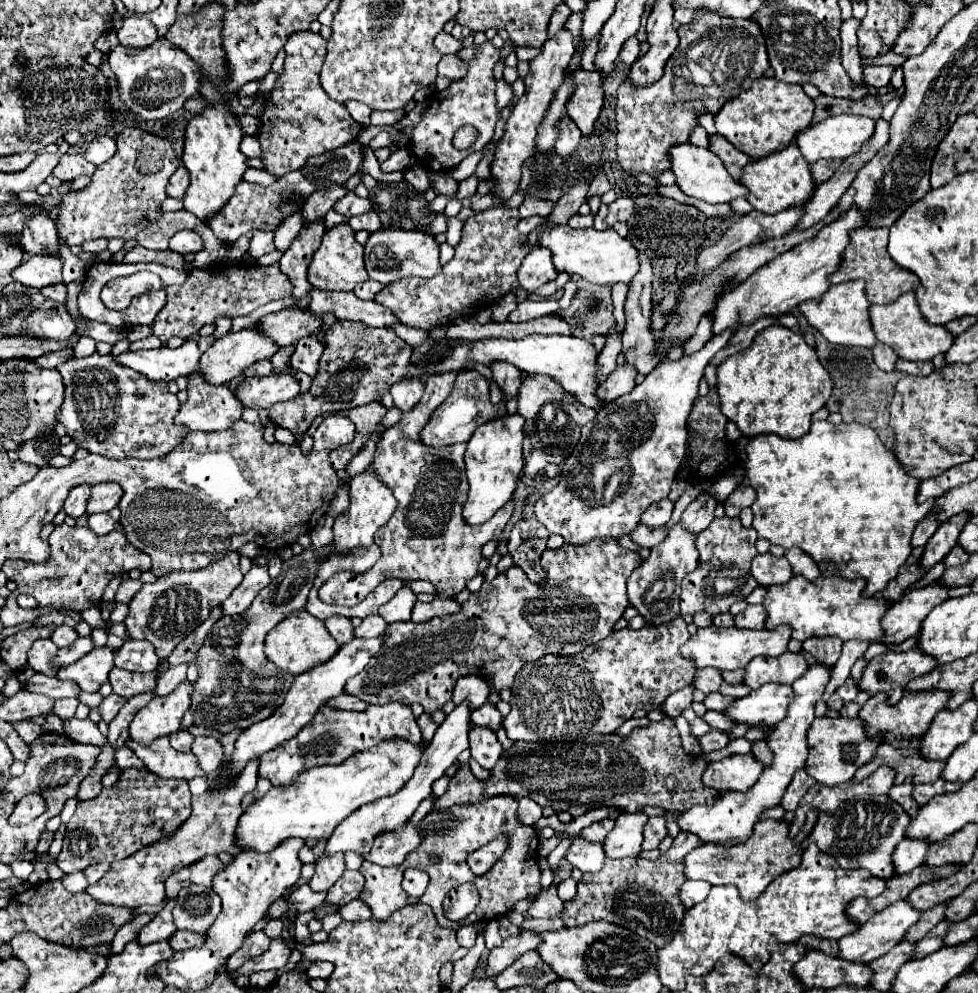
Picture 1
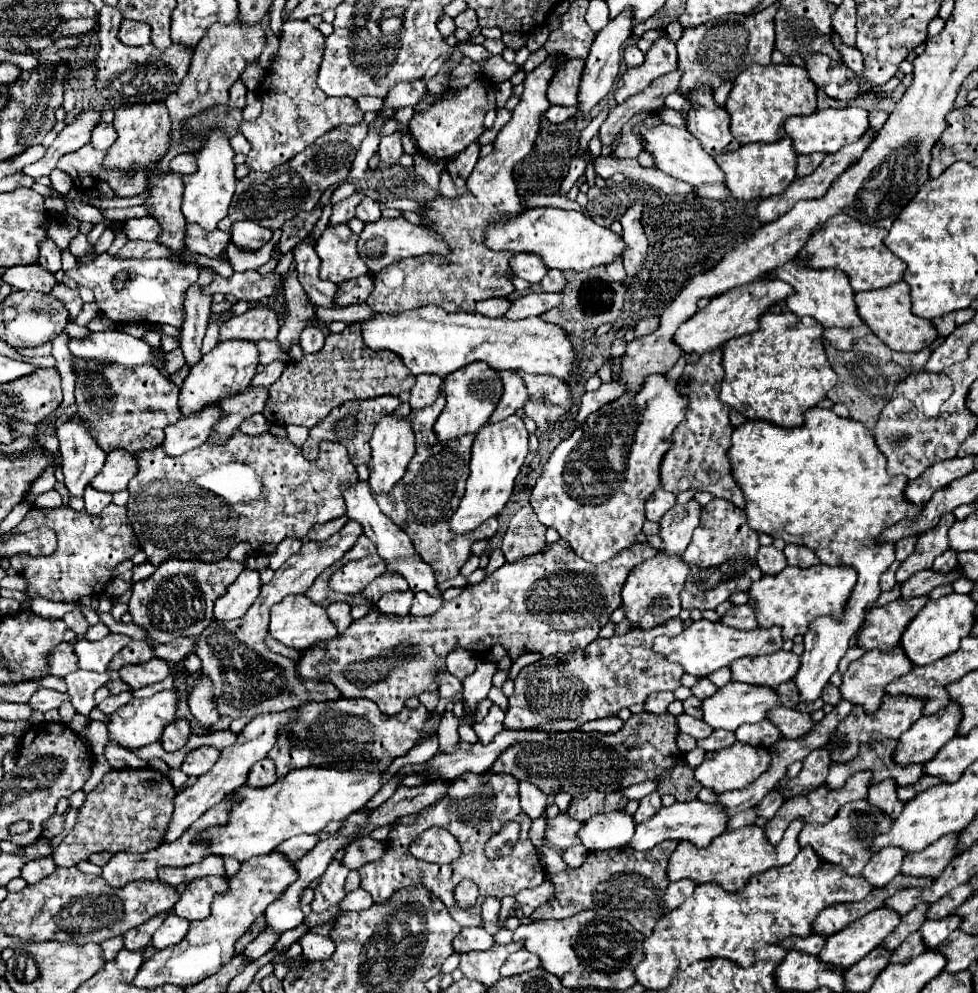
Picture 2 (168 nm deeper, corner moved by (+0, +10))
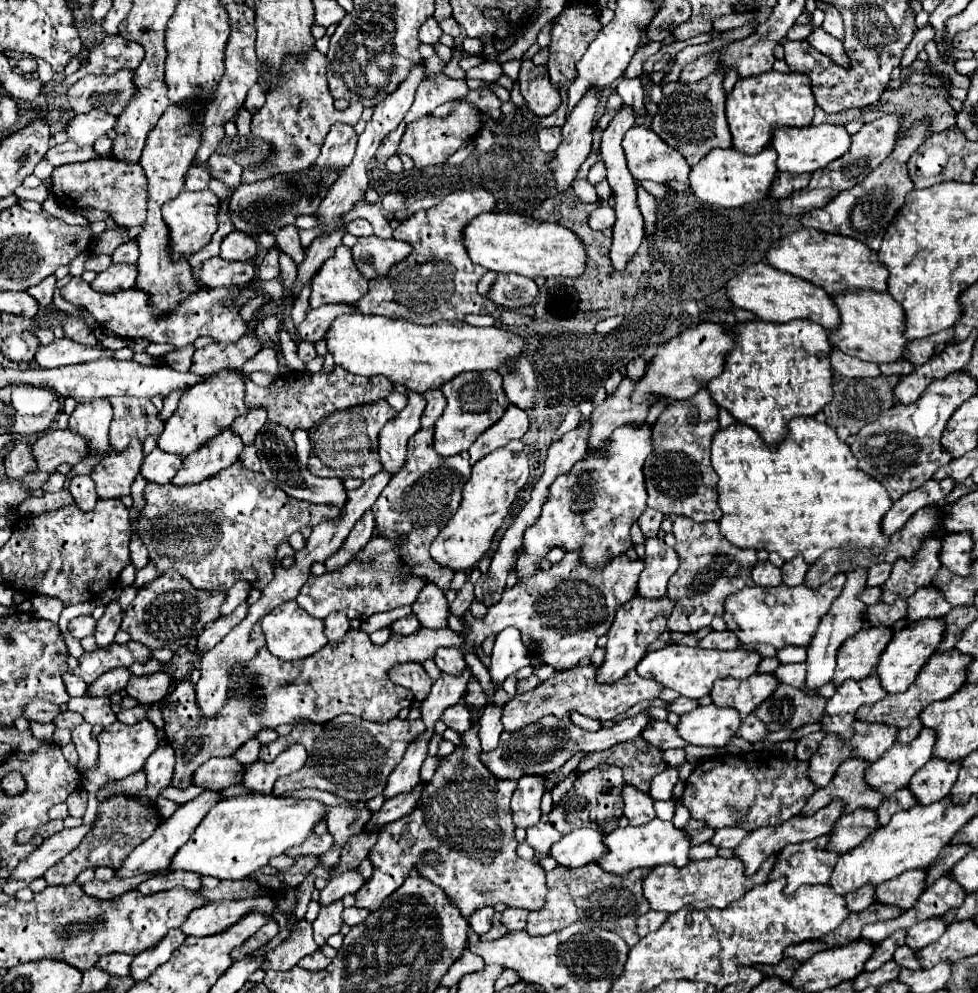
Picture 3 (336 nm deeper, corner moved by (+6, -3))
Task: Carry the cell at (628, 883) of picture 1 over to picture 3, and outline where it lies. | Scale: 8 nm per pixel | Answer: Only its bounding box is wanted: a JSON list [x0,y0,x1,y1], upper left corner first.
[527,864,649,946]

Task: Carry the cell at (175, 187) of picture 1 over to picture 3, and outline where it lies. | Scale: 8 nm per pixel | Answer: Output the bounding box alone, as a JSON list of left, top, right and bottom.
[185,166,211,190]

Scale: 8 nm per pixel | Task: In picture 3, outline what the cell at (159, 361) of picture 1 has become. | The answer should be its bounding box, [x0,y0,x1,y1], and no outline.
[35,338,113,368]

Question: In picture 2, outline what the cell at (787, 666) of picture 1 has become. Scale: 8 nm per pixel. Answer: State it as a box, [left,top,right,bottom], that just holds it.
[731,651,801,687]

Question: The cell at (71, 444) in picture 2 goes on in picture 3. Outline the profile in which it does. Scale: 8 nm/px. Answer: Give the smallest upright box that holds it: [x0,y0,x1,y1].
[69,400,113,460]

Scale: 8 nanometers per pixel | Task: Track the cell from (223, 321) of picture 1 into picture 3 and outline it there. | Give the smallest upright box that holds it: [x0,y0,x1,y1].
[91,264,137,292]

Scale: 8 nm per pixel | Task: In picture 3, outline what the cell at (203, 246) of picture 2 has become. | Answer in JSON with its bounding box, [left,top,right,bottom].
[199,258,255,288]

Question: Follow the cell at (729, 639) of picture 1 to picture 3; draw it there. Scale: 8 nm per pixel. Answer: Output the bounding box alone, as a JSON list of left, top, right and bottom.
[635,646,761,700]

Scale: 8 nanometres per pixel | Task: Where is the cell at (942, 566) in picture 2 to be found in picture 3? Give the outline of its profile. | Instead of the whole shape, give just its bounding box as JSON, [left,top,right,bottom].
[905,586,951,622]

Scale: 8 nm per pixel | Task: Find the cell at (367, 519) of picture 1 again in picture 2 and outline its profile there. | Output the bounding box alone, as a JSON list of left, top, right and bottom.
[367,415,415,497]

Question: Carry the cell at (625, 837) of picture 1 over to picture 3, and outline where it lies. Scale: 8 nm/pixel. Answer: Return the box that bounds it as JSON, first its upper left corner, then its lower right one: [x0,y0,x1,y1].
[549,828,607,868]

